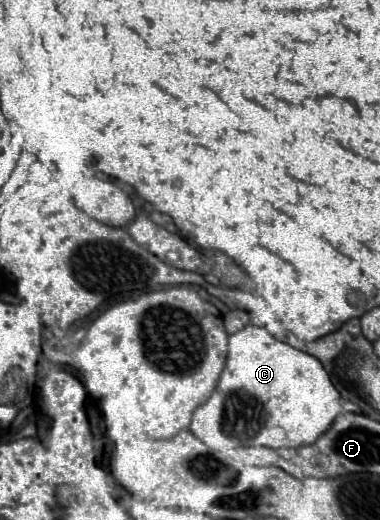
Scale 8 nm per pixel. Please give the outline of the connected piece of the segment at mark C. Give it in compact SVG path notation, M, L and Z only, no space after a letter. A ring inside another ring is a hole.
M242 284L237 287L229 287L229 289L243 291L242 307L249 312L250 324L255 320L261 326L247 325L241 331L229 335L229 351L227 351L223 373L219 377L217 391L211 395L211 399L207 403L203 403L195 409L193 421L191 421L191 431L197 439L201 439L211 449L235 449L235 447L243 447L243 445L263 445L263 447L271 447L271 449L311 445L317 441L319 435L323 435L331 427L333 419L341 413L341 409L343 409L341 397L339 397L337 389L333 387L323 365L313 355L297 351L289 343L289 339L293 339L293 337L299 339L297 335L293 335L293 323L279 321L277 315L269 308L256 308L255 302L251 302L250 294L244 293L244 288L241 287L247 286L247 284Z

